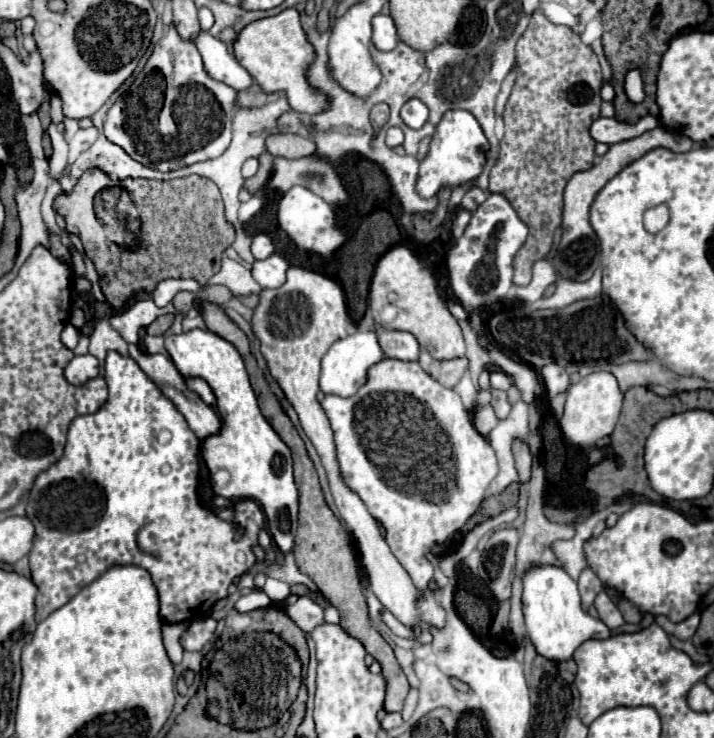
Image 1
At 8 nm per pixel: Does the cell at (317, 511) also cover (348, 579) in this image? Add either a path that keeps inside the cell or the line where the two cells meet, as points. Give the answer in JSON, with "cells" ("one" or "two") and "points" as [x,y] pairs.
{"cells":"one","points":[[329,548]]}

